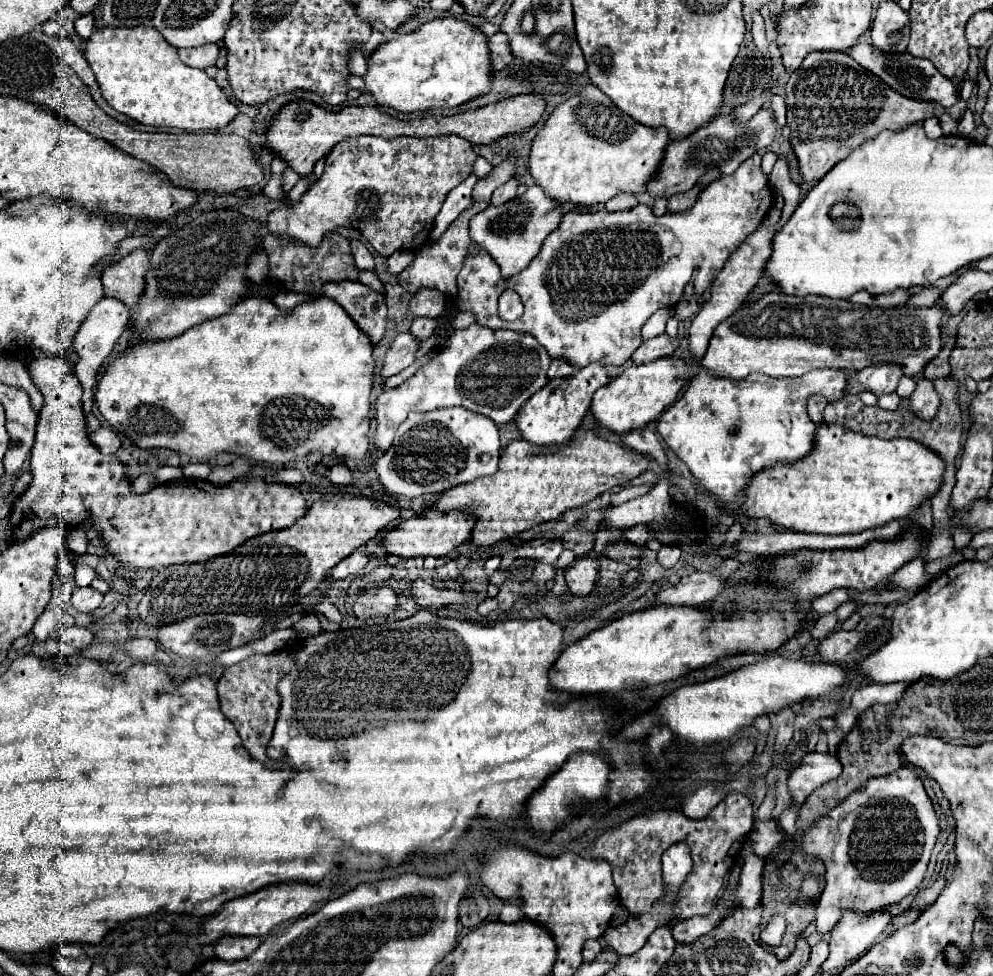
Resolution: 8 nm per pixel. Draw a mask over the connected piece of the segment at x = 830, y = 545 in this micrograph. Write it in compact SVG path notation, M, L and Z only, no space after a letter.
M903 522L885 524L885 528L861 532L857 536L821 536L805 532L775 532L775 534L745 534L743 540L737 540L733 548L737 552L751 554L787 554L801 548L813 550L837 550L837 548L861 548L871 540L891 540L903 530Z

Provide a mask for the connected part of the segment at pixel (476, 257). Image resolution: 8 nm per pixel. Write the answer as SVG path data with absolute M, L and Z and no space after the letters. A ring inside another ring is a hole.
M753 154L731 176L723 176L709 184L691 210L679 214L667 212L657 218L645 204L637 204L635 208L621 212L569 212L543 240L539 254L529 262L529 266L511 278L501 276L501 268L497 268L495 260L487 252L471 246L457 278L457 304L461 310L471 308L477 316L477 322L483 326L531 332L553 358L565 358L573 366L585 368L593 362L599 362L603 366L621 366L643 342L641 326L645 324L645 320L659 308L673 308L693 272L697 272L693 282L697 294L703 294L707 288L711 288L711 278L721 272L721 268L741 246L741 242L745 242L745 238L759 228L767 212L771 210L771 204L773 190L769 186L769 176L761 170L761 156ZM507 288L515 290L525 306L523 316L515 322L503 322L497 316L497 298Z

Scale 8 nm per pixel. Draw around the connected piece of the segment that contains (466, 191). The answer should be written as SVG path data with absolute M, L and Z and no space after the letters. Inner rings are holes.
M469 176L467 180L463 180L457 188L453 188L439 212L439 216L435 218L435 228L431 232L431 240L437 242L439 236L447 230L447 226L459 216L459 212L463 212L465 208L469 208L469 200L471 200L471 190L475 184L475 176Z

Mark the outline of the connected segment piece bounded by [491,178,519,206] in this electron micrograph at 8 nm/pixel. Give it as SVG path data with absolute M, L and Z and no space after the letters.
M513 178L513 180L505 182L501 188L497 188L497 192L493 192L493 196L491 196L491 206L499 206L499 204L505 204L505 202L513 200L515 198L515 192L517 192L517 186L519 184Z

